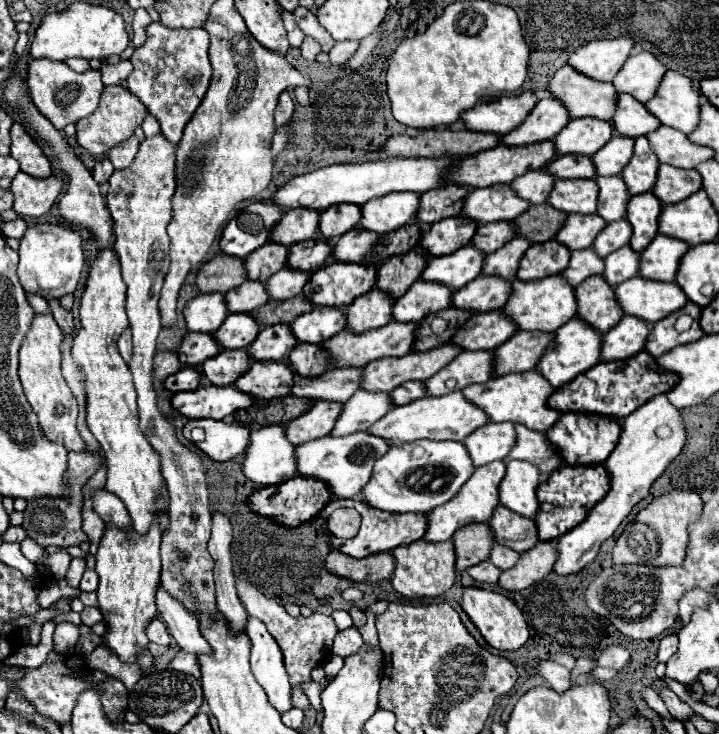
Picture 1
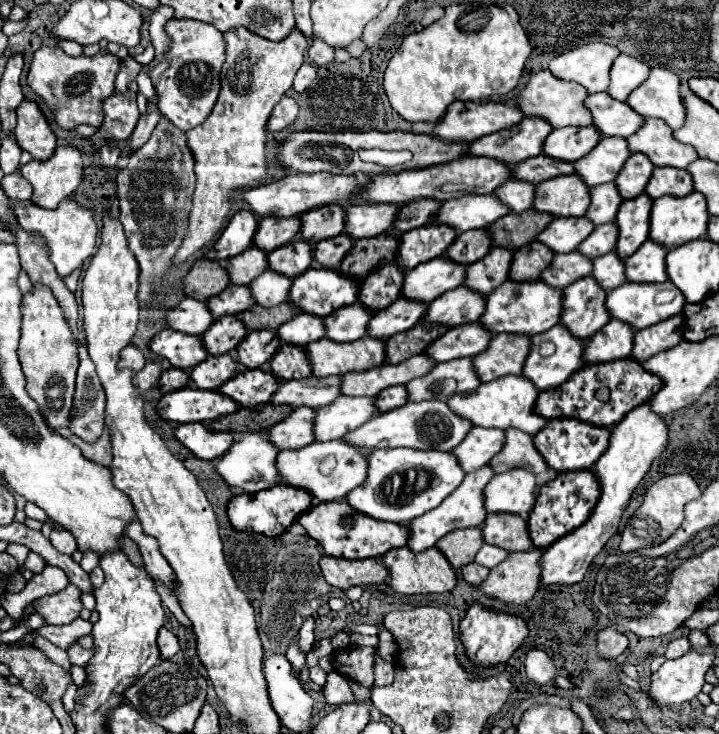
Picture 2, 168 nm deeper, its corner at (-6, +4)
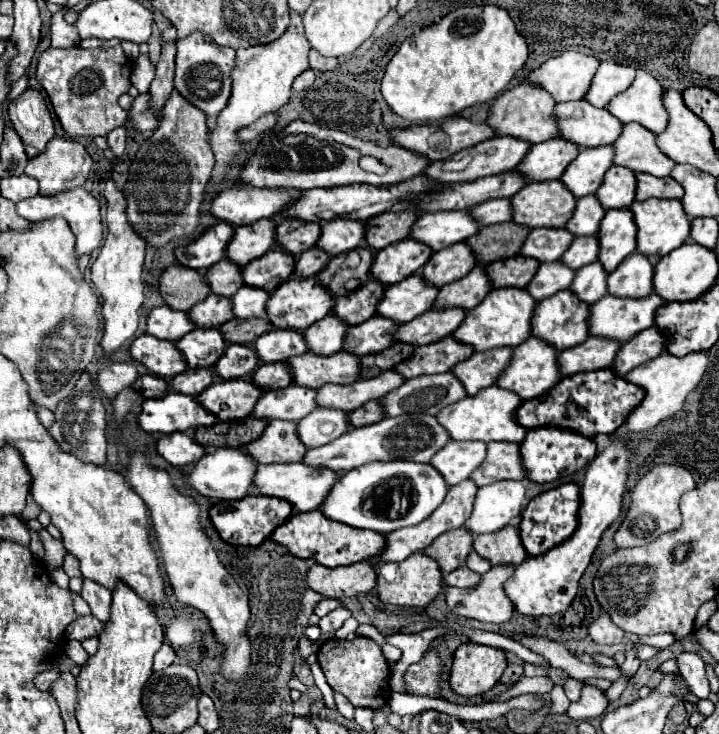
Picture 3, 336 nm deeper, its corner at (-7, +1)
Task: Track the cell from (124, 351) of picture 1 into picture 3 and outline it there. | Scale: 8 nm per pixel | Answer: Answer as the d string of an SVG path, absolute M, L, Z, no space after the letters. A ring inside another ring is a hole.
M112 363L98 371L96 375L96 385L104 393L104 397L112 399L112 395L118 395L124 387L130 387L136 381L138 373L136 367L130 363Z

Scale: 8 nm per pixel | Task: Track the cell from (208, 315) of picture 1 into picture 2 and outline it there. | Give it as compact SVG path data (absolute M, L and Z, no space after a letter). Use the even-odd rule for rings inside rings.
M191 296L183 298L179 306L175 306L171 312L167 312L167 324L173 330L185 332L185 334L195 334L201 336L203 330L207 330L215 322L211 310L207 308L205 302L195 300Z

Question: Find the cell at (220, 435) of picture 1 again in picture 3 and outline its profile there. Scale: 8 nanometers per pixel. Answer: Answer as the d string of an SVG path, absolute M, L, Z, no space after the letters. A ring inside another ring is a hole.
M184 433L162 435L156 443L156 451L174 467L190 465L204 455L204 447L194 443L194 439Z

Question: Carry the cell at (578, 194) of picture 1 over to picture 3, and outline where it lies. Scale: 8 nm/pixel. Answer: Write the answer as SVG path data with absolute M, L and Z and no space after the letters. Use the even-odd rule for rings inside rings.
M544 181L544 183L526 183L512 199L512 221L516 225L552 227L560 229L574 213L576 199L562 185L562 181Z

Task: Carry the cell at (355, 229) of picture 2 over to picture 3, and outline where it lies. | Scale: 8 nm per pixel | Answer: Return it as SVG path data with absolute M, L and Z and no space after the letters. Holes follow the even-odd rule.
M332 219L328 223L320 223L320 241L316 247L326 251L330 257L348 253L356 247L364 245L364 223L352 219Z

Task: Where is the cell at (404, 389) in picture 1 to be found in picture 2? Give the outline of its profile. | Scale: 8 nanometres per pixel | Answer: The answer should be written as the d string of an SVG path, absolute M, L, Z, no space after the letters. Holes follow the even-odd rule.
M401 384L401 386L391 386L391 388L385 388L383 392L379 392L379 396L375 398L375 406L379 412L387 412L387 410L393 410L393 408L399 408L403 404L409 402L409 396L407 396L407 386Z

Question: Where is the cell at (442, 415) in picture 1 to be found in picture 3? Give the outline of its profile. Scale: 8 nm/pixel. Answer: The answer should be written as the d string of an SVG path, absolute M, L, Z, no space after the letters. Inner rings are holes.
M400 415L392 419L380 419L374 425L364 425L360 429L348 429L340 439L326 443L324 447L306 449L302 463L308 467L320 467L340 473L352 471L364 463L372 461L416 461L428 463L436 451L440 451L450 441L444 427L432 415Z

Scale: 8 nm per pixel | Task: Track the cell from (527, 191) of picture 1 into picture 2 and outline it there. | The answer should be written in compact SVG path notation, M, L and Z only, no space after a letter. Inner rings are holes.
M507 180L501 188L495 190L495 196L499 200L503 200L511 212L523 212L529 210L533 204L533 196L535 196L535 184L527 184L525 180Z

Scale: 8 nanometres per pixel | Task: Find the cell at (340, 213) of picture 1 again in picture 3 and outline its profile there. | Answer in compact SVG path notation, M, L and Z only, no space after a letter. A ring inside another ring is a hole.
M286 219L276 225L276 245L298 257L302 251L310 249L320 237L318 223L304 223L298 219Z

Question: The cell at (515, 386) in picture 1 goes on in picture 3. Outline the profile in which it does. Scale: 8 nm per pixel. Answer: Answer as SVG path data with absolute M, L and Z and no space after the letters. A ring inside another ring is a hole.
M490 385L482 391L478 391L474 397L464 397L458 403L452 403L444 407L436 419L438 423L448 431L450 439L454 441L510 441L510 443L520 443L526 435L526 429L516 425L516 419L512 417L516 411L516 405L522 399L516 399L516 393L512 391L500 391L500 387Z

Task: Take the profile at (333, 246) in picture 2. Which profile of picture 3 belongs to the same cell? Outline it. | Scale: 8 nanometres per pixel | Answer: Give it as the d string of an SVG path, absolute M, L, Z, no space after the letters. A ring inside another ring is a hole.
M312 247L308 251L304 251L302 255L298 255L296 259L296 267L294 267L294 273L302 279L308 279L308 277L314 277L326 263L328 263L328 255L324 255L324 251Z

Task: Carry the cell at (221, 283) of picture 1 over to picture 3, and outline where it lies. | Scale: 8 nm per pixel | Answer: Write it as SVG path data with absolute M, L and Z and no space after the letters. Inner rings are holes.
M170 265L160 275L158 293L170 309L188 311L194 303L202 301L210 293L210 287L204 283L202 271L182 265Z

